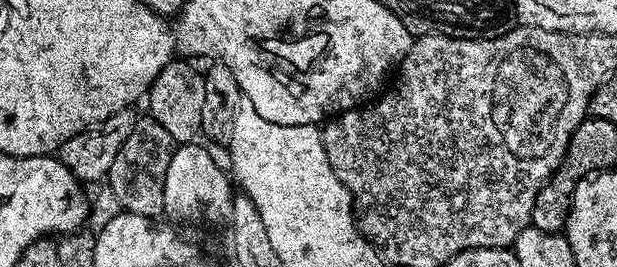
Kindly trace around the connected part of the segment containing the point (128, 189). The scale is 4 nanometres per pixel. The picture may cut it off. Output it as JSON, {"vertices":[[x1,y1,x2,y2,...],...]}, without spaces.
{"vertices":[[150,116,138,117,135,128,131,128,131,136,123,140,123,148,119,148,119,156,115,156,115,164,111,164,107,175,107,185,119,196,122,211,154,220,164,215,163,184,174,149,175,143,162,124]]}

